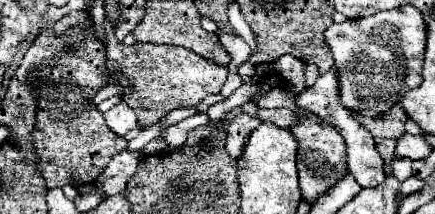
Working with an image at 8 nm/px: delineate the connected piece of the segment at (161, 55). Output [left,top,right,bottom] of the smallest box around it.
[104,21,228,127]

